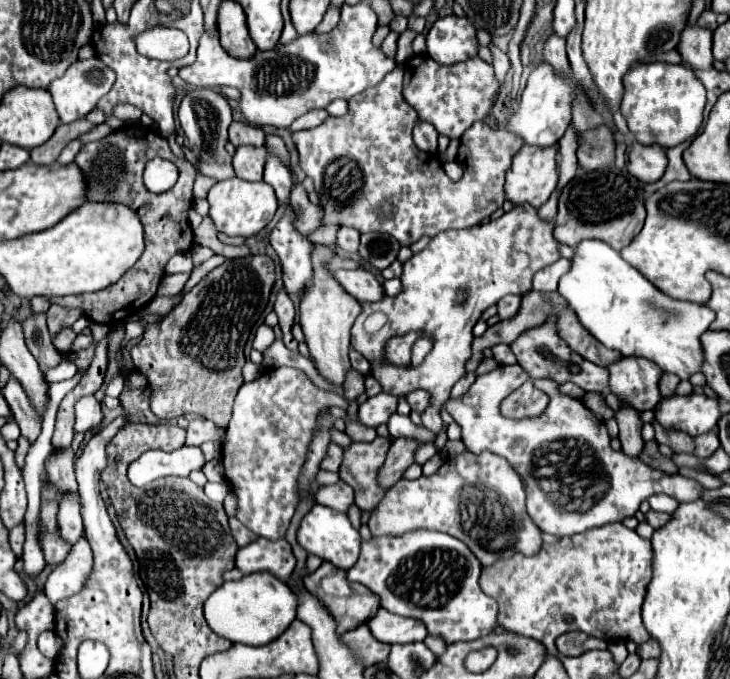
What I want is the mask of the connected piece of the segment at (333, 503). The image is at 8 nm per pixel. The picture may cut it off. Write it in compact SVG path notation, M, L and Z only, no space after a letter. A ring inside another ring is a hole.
M345 481L327 485L327 487L319 487L315 493L315 501L339 513L347 513L349 505L353 505L353 489Z

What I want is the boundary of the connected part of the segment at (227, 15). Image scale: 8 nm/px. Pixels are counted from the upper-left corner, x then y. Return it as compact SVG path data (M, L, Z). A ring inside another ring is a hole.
M223 1L219 9L219 41L235 59L251 59L257 51L245 25L245 13L235 1Z

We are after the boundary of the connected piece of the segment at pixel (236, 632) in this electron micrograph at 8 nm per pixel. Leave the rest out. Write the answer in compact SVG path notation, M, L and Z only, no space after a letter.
M271 573L245 575L239 581L229 581L217 587L205 601L205 619L209 627L229 639L231 643L267 645L277 639L295 619L297 595L285 581L279 581Z

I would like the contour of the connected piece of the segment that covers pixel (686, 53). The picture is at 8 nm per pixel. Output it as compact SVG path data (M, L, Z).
M697 25L687 27L681 33L681 43L677 47L683 63L691 69L713 69L713 53L711 53L711 31L699 29Z

